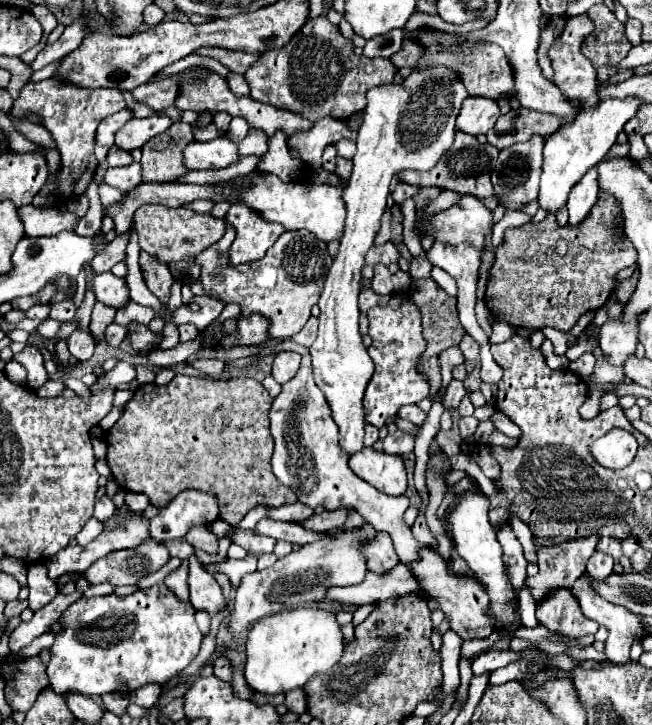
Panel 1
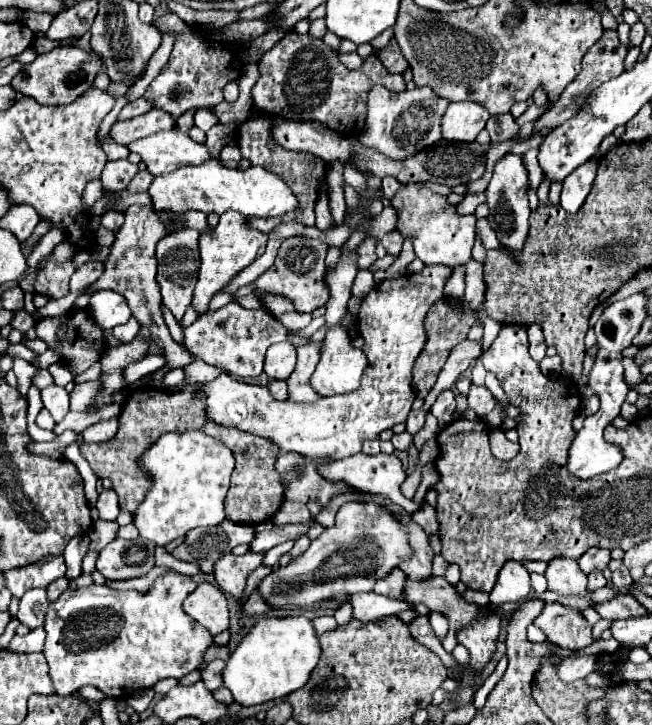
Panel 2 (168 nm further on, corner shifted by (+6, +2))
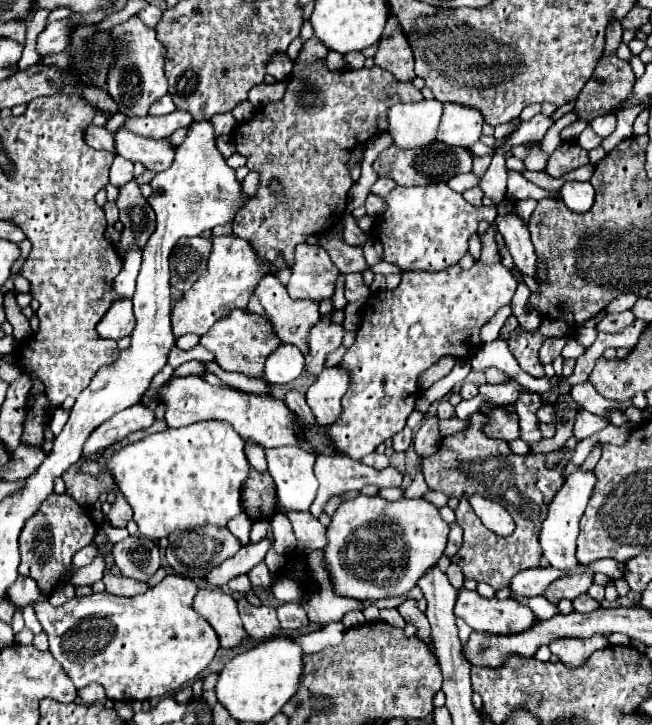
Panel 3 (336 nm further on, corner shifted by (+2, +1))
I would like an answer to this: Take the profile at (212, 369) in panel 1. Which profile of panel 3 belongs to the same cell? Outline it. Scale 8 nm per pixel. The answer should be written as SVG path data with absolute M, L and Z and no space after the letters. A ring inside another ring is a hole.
M130 181L124 187L120 187L116 205L120 209L120 221L124 223L120 243L116 245L116 249L124 259L130 247L144 249L146 241L150 239L150 233L154 233L156 215L148 201L142 197L136 181Z

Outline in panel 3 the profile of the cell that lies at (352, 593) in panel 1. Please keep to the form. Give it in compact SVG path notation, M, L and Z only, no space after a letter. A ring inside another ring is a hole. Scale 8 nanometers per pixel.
M458 589L454 615L464 619L474 631L510 635L522 633L534 625L536 615L524 603L514 599L484 599L476 591Z

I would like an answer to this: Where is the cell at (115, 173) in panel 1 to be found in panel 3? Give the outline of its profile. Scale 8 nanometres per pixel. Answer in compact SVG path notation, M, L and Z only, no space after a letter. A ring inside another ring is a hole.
M116 155L114 163L110 167L110 183L114 187L122 187L122 185L126 185L132 179L134 179L134 163L122 159L120 155Z

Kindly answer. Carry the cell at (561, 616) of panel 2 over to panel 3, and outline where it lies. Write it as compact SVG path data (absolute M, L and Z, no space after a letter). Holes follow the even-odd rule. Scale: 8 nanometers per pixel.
M596 633L594 637L578 639L578 637L558 637L558 641L552 641L548 647L562 663L568 667L580 667L584 661L598 649L606 649L608 639L606 635Z

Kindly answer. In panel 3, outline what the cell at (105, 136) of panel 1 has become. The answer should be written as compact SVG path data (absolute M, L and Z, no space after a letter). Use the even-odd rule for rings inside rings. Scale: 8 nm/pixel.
M164 95L162 99L158 99L152 107L150 107L150 115L166 115L166 113L172 113L176 107L172 103L172 97L170 95Z

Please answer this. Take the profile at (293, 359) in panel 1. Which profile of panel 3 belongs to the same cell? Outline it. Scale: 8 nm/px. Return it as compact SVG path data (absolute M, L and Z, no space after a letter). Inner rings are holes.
M280 345L266 359L264 379L268 383L290 383L304 371L304 355L294 345Z

